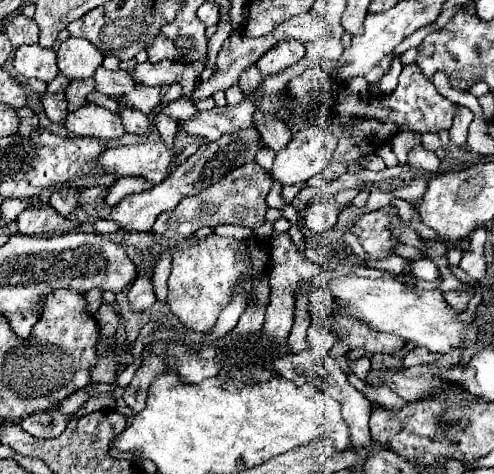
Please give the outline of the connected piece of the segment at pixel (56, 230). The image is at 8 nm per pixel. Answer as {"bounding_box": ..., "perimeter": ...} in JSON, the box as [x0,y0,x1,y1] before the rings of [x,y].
{"bounding_box":[18,206,78,236],"perimeter":[[[40,206],[40,208],[28,208],[24,210],[18,220],[18,232],[20,234],[28,234],[28,236],[46,236],[46,234],[62,234],[62,232],[70,232],[72,228],[76,228],[78,224],[68,220],[68,218],[60,218],[56,214],[56,210],[52,206]]]}

